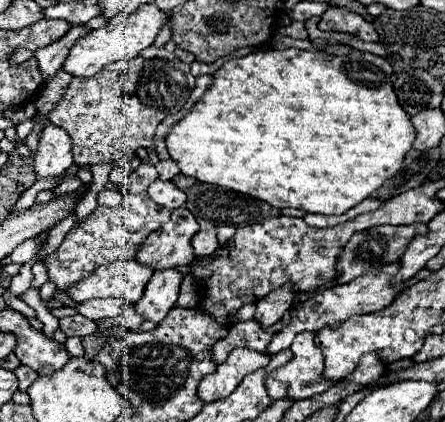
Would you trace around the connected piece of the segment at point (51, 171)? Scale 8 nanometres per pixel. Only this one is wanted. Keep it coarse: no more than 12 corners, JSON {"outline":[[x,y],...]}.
{"outline":[[46,126],[34,156],[38,178],[60,178],[72,164],[72,140]]}

